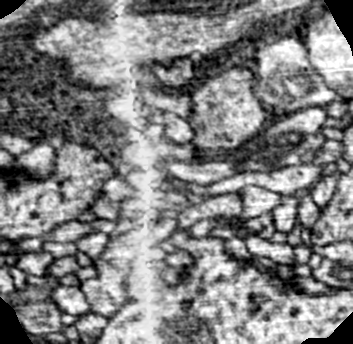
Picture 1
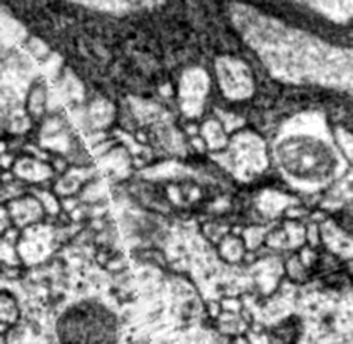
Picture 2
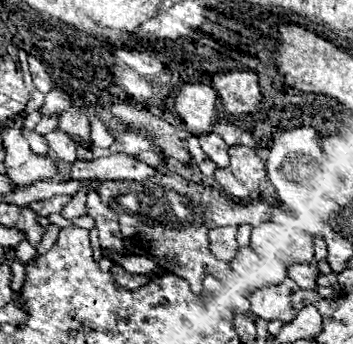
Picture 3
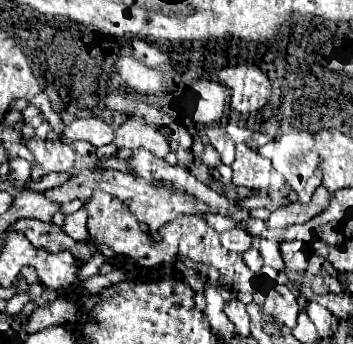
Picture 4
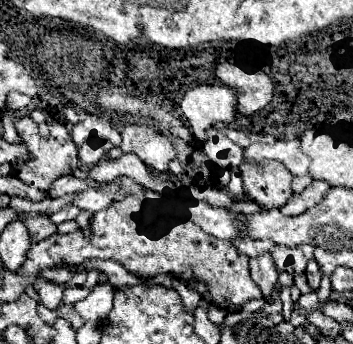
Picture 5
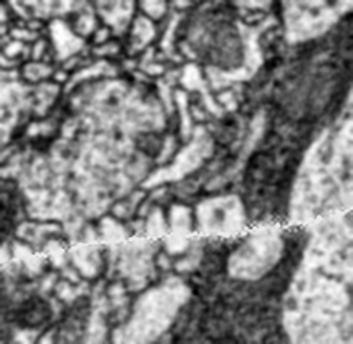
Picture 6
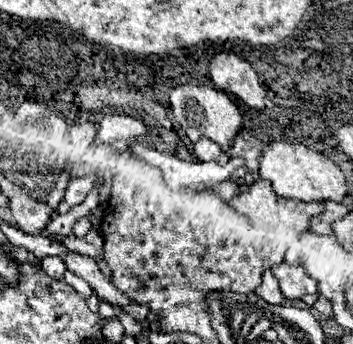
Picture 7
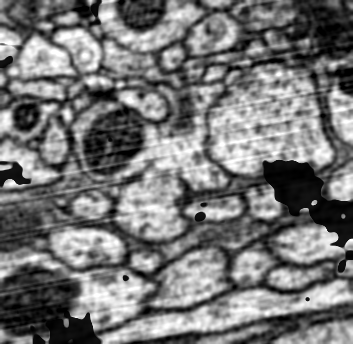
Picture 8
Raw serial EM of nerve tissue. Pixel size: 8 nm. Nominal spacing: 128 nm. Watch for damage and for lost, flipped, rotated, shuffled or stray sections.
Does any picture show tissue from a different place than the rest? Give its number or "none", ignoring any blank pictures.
8

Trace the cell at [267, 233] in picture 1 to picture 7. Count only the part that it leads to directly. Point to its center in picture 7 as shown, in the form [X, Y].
[269, 290]

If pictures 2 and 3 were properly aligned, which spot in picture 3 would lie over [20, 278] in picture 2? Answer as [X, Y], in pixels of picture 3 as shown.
[11, 277]

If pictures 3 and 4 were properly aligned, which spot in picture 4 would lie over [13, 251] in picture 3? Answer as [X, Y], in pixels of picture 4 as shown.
[18, 245]

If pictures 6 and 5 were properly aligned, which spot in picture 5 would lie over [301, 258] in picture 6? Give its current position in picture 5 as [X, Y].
[233, 37]

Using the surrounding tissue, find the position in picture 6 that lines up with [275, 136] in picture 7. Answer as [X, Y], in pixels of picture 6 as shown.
[191, 279]

